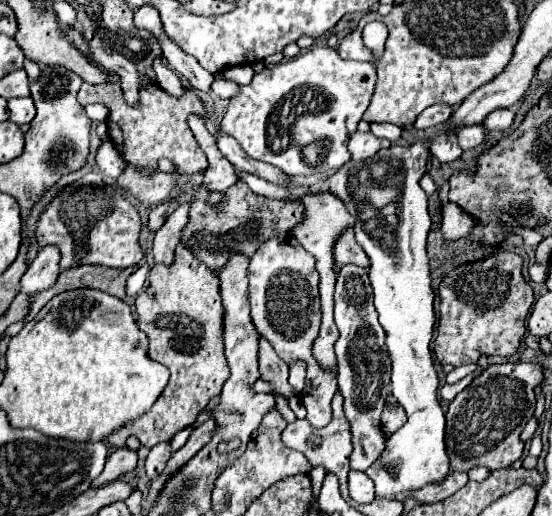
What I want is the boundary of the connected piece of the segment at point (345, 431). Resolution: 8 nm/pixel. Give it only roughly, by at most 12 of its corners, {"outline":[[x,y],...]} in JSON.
{"outline":[[342,394],[332,400],[332,422],[320,430],[304,420],[288,424],[282,442],[324,466],[348,494],[352,454]]}

